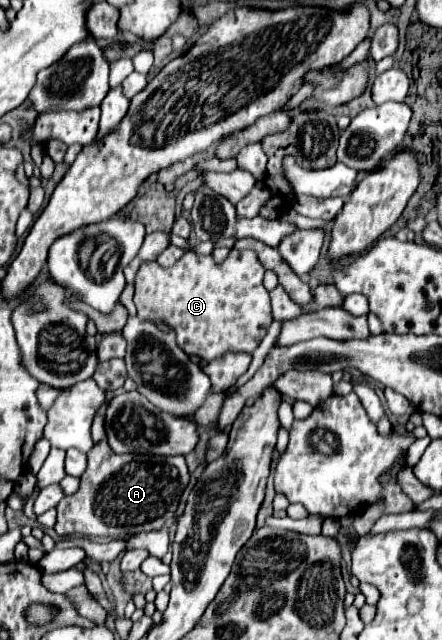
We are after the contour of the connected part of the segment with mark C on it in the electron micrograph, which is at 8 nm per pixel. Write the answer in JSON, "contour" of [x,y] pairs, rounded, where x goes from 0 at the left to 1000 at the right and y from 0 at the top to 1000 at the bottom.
{"contour":[[[434,391],[389,416],[367,419],[353,409],[330,409],[308,428],[308,459],[303,475],[317,497],[344,497],[367,513],[389,509],[398,516],[403,538],[457,563],[489,563],[511,550],[561,550],[570,553],[588,531],[602,525],[602,513],[615,506],[611,488],[611,459],[593,447],[597,419],[584,409],[584,400],[570,391],[520,391],[516,403],[502,413],[489,413],[480,400],[448,400]]]}

